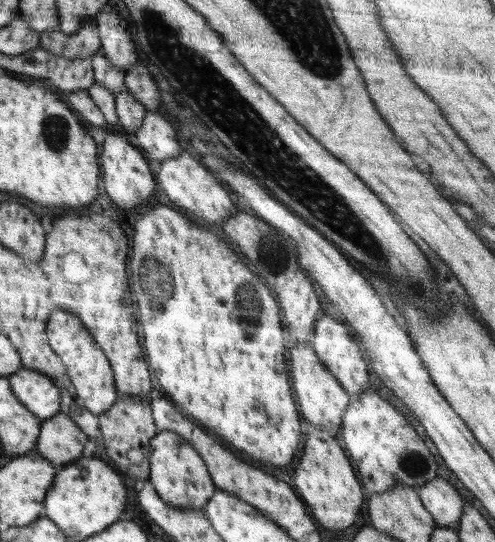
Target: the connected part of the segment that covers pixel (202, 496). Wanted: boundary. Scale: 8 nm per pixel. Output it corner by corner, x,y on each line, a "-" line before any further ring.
172,431
157,432
150,441
149,452
148,480
168,506
176,510
201,510
213,497
217,488
203,458
180,434

